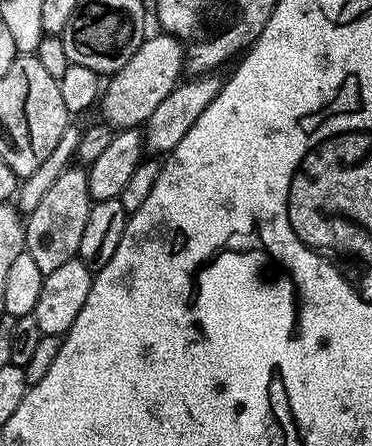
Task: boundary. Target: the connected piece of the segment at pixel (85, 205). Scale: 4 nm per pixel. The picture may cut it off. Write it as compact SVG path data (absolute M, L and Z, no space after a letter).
M69 168L58 176L58 180L54 180L50 192L42 196L38 208L27 215L24 223L26 253L34 256L44 275L54 272L54 268L62 268L62 264L79 255L82 232L86 232L86 220L92 211L92 203L87 169Z

